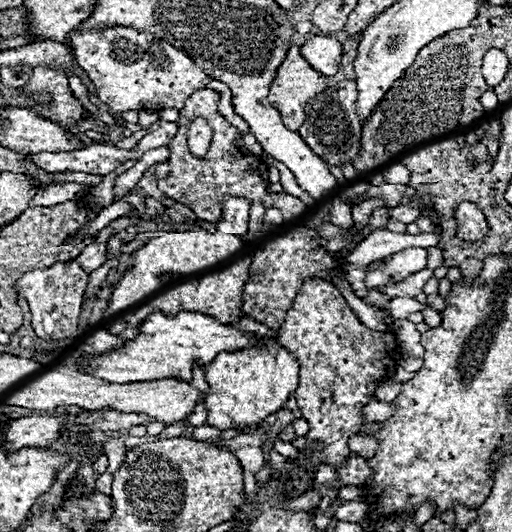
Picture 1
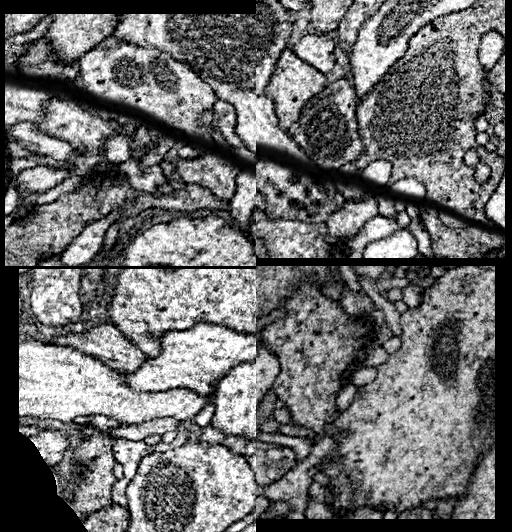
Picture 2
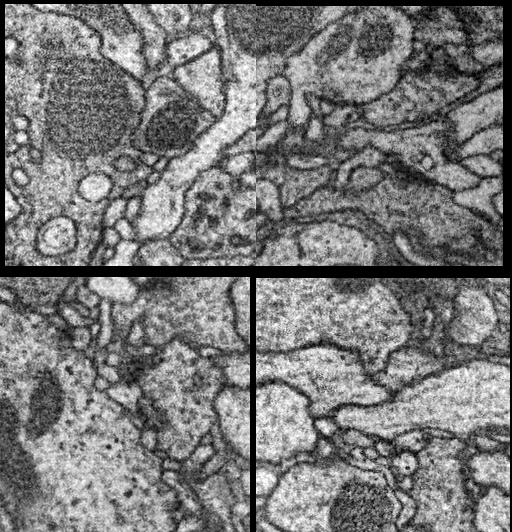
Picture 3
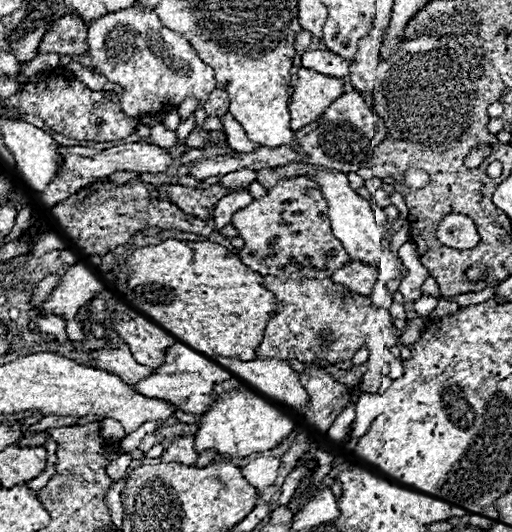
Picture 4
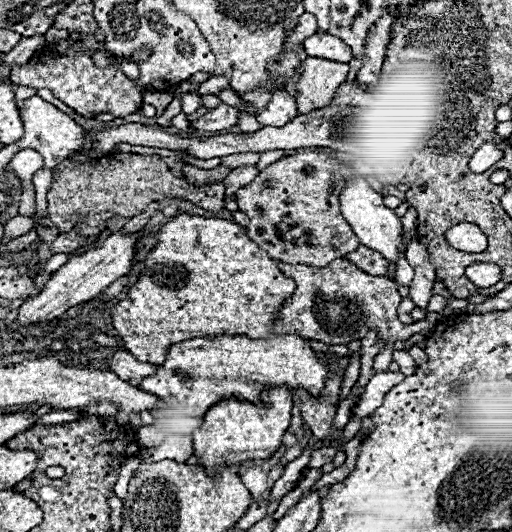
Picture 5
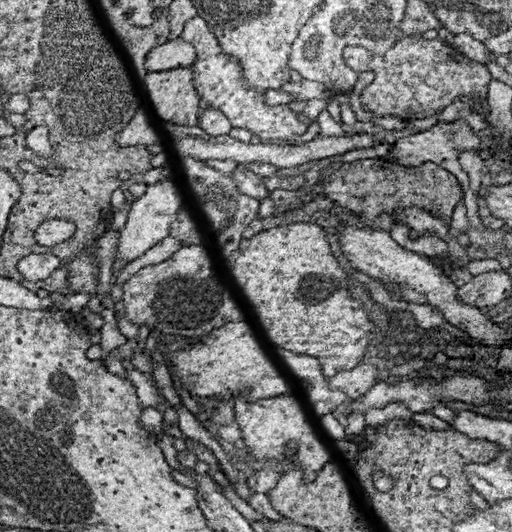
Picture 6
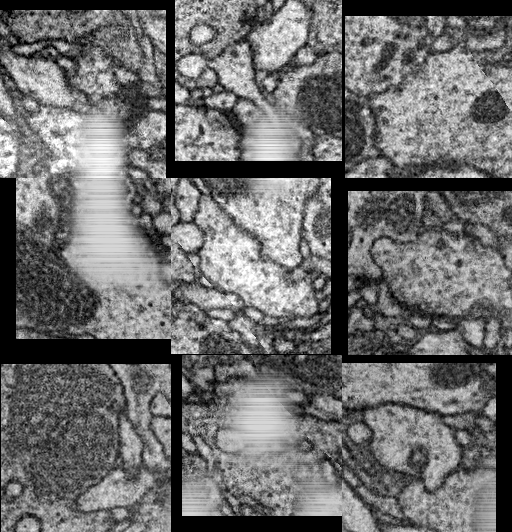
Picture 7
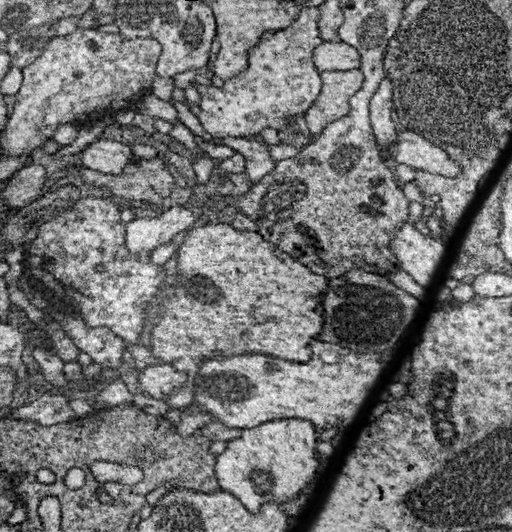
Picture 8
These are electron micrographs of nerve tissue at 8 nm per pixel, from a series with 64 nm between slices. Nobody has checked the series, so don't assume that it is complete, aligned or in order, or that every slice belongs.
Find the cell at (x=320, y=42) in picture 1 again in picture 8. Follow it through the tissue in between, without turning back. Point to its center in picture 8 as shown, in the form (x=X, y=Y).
(x=331, y=55)

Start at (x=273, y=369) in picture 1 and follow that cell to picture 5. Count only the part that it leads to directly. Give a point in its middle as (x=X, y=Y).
(x=235, y=432)

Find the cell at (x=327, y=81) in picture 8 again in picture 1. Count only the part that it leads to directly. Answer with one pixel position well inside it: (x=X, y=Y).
(x=296, y=83)

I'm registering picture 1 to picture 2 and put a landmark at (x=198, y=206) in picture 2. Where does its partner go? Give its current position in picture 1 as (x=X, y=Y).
(x=183, y=221)

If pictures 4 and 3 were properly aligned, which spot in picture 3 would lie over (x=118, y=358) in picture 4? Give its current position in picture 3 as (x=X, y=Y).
(x=397, y=367)

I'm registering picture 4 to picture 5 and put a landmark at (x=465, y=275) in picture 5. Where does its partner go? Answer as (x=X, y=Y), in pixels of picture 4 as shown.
(x=458, y=273)

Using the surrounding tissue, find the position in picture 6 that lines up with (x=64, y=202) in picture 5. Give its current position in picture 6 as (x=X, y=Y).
(x=438, y=207)

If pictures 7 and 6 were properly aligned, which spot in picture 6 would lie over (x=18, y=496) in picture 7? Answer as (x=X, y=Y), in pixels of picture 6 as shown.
(x=46, y=135)

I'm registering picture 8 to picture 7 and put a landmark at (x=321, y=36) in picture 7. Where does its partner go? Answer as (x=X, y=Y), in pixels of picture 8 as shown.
(x=373, y=253)

